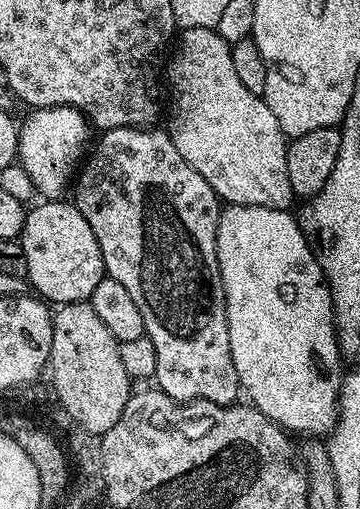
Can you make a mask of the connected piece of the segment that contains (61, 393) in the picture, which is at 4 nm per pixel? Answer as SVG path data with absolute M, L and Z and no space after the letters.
M90 301L62 303L62 305L54 311L51 323L53 324L53 344L49 361L49 374L51 372L51 375L49 375L49 381L55 386L55 397L58 405L63 405L64 412L67 413L81 429L88 430L89 433L95 434L95 436L101 436L105 432L109 432L109 428L113 428L113 424L117 424L117 420L121 420L121 416L127 407L127 400L133 393L133 387L131 387L133 386L132 379L128 378L127 373L125 372L125 367L121 365L119 341L113 336L113 332L109 332L109 328L105 328L105 324L97 316L97 312L93 312Z

